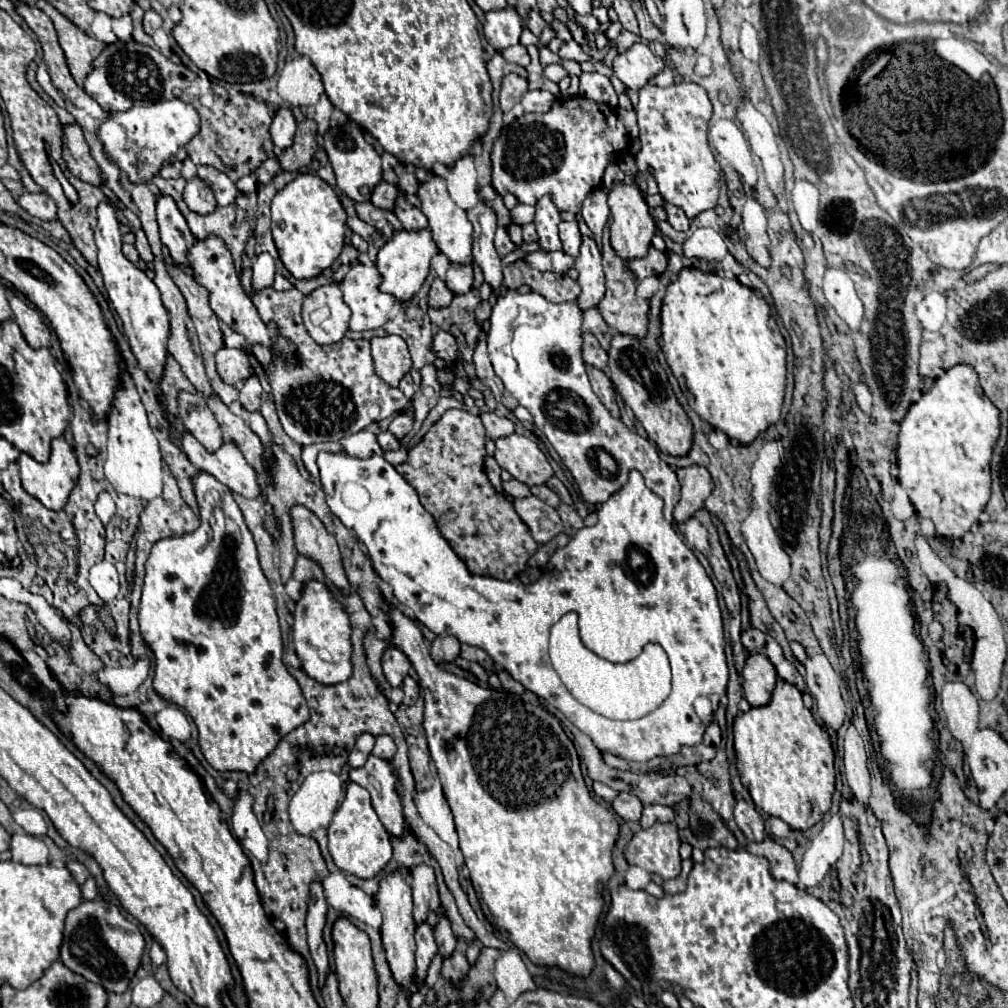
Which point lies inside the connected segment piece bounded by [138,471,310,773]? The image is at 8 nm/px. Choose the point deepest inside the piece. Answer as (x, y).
(208, 615)

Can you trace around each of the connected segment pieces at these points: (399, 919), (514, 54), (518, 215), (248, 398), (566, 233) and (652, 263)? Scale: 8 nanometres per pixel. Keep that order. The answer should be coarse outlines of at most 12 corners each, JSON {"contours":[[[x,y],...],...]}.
{"contours":[[[404,873],[382,877],[382,945],[394,981],[416,985],[412,895]],[[522,43],[504,49],[502,57],[510,63],[528,67],[526,47]],[[518,203],[510,209],[514,225],[534,221],[534,207]],[[256,375],[248,377],[240,391],[246,411],[260,409],[262,387]],[[578,223],[560,225],[560,241],[564,253],[578,257],[582,235]],[[650,247],[646,257],[632,259],[628,265],[642,281],[662,275],[668,265],[664,251]]]}

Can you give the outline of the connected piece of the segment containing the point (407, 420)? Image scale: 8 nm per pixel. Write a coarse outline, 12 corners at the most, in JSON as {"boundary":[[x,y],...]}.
{"boundary":[[396,415],[388,431],[402,439],[412,429],[410,415]]}

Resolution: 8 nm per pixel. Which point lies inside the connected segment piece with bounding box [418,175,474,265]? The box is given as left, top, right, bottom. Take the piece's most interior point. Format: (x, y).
(452, 232)

